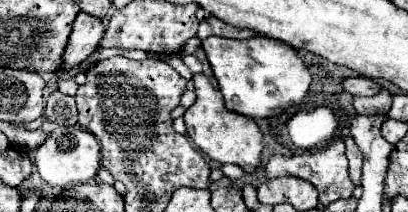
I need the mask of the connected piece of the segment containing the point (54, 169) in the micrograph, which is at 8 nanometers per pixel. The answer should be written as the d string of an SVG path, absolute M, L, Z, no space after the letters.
M57 127L47 141L35 151L35 165L39 175L49 185L75 185L93 179L101 167L101 147L97 139L79 127Z

